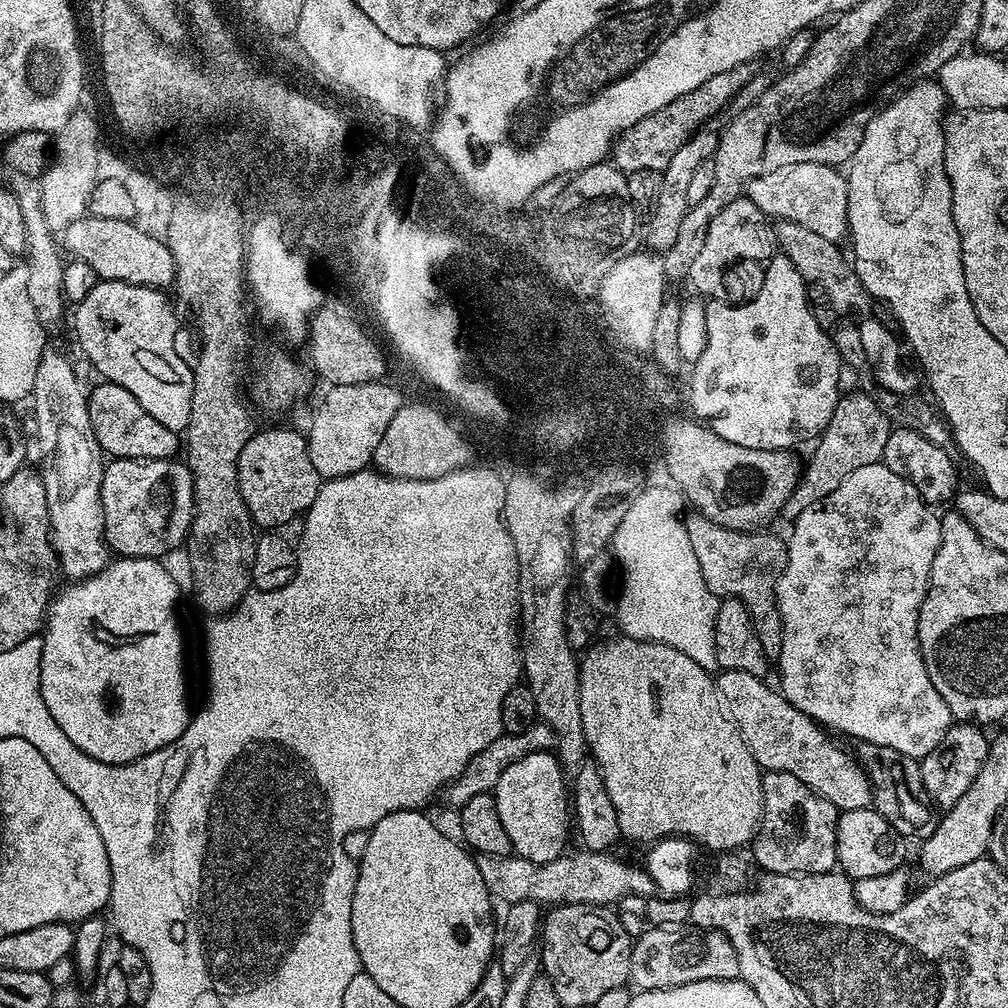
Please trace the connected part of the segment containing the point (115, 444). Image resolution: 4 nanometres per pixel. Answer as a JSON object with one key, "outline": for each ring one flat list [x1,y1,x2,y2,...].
{"outline":[[100,382,96,389,87,393,88,414,94,438,100,443,101,453,118,460,171,460,181,451,182,440,177,432,162,426,153,418,146,406,117,384]]}

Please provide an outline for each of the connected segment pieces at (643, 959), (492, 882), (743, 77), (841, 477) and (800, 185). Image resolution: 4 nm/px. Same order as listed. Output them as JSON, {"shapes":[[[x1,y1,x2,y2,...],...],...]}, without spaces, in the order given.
{"shapes":[[[648,926,635,937,630,962,630,980,640,990,673,988,703,980,735,980,740,975,738,954,726,933,719,930,701,930,695,926]],[[579,850,571,856,565,854,554,862,530,862,515,854,479,854,476,856,478,874,486,882,486,890,493,901,507,906,514,902,533,900,541,906,558,904,595,904,612,906,627,896,651,897,657,886,643,867,631,868,615,860,608,852]],[[743,64,726,74,716,74,698,90,686,94,682,98,674,98,670,106,662,110,654,110,642,122,634,122,626,131,616,137,615,145,610,153,611,163,615,164,621,172,627,174,634,170,658,170,663,172,666,166,670,166,670,158,674,158,674,150,682,146,689,136,693,136,697,130,709,123,711,116,716,116,727,104,735,101,736,95,744,89,748,80,754,75,749,65]],[[859,390,845,391,834,406,834,414,830,414,830,422,820,433,812,457,803,465,794,494,790,494,790,498,784,503,783,515,794,518,802,514,806,506,838,490,838,486,842,486,842,482,846,482,846,478,850,478,854,470,861,466,881,463,886,450,886,438,890,438,893,427,892,421,876,405,874,398]],[[798,162,794,166,774,168,761,176,753,176,746,185,746,195,754,202,754,206,758,206,758,210,762,210,762,214,766,214,773,221,789,220,801,223,807,229,835,242,848,236,848,182,839,167,818,162]]]}

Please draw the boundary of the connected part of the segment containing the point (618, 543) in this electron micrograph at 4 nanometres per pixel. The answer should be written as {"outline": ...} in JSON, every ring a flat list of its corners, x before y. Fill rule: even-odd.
{"outline":[[667,487,637,491,626,510,626,523,617,529,610,543,615,563,628,571,626,632,635,640,652,640,682,650,702,670,715,673,720,668,714,642,718,598,706,586,702,570,698,570,698,558,694,558,680,517,681,493,675,487]]}

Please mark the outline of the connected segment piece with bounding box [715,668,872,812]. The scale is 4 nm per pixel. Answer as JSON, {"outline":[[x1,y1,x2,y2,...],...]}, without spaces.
{"outline":[[729,668,721,671,715,677,716,692,728,719,739,727,752,752,752,757,760,763,764,770,794,770,796,777,807,786,816,791,816,795,826,798,840,812,862,810,872,807,872,787,868,785,868,775,851,755,848,756,831,740,833,737,816,721,812,720,802,710,798,710,775,687,772,688,761,677,746,674,742,670]]}

